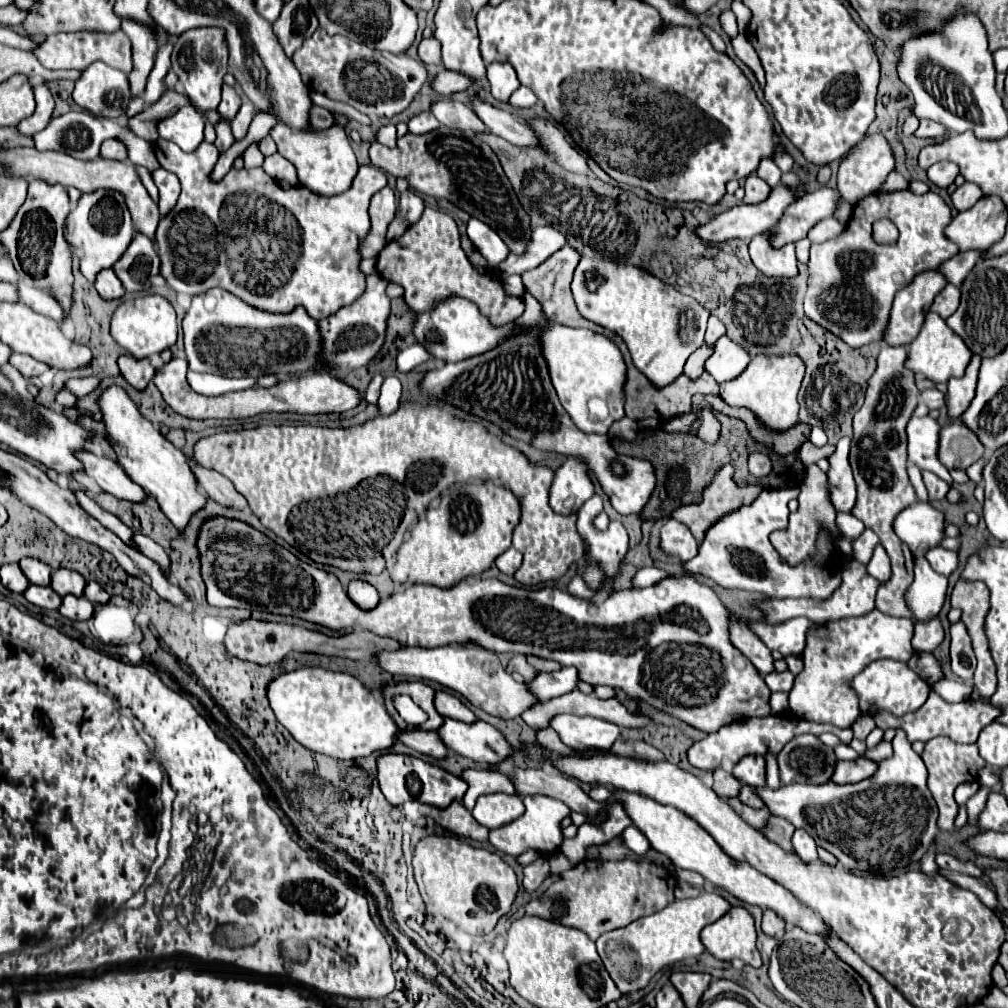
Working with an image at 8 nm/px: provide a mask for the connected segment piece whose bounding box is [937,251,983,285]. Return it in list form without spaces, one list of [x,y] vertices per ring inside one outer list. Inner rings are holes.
[[[967,251],[967,253],[955,255],[953,259],[947,259],[945,263],[941,263],[941,267],[937,271],[941,271],[945,275],[947,283],[961,285],[981,255],[983,255],[983,251]]]

